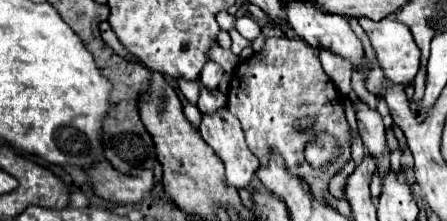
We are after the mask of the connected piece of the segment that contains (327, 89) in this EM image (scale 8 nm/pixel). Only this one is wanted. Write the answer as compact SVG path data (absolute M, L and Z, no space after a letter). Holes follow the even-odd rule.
M266 38L266 44L260 52L248 60L240 60L236 66L228 86L228 110L238 116L246 134L246 144L262 166L268 162L272 150L280 152L280 156L286 160L286 168L296 172L296 176L302 180L308 180L312 194L326 204L324 192L328 190L330 178L351 160L350 127L340 104L338 90L322 70L318 52L312 46L300 38ZM300 116L314 118L312 130L301 132L294 128L294 122ZM322 131L338 139L342 154L326 168L312 168L304 158L304 146L314 138L316 132Z

